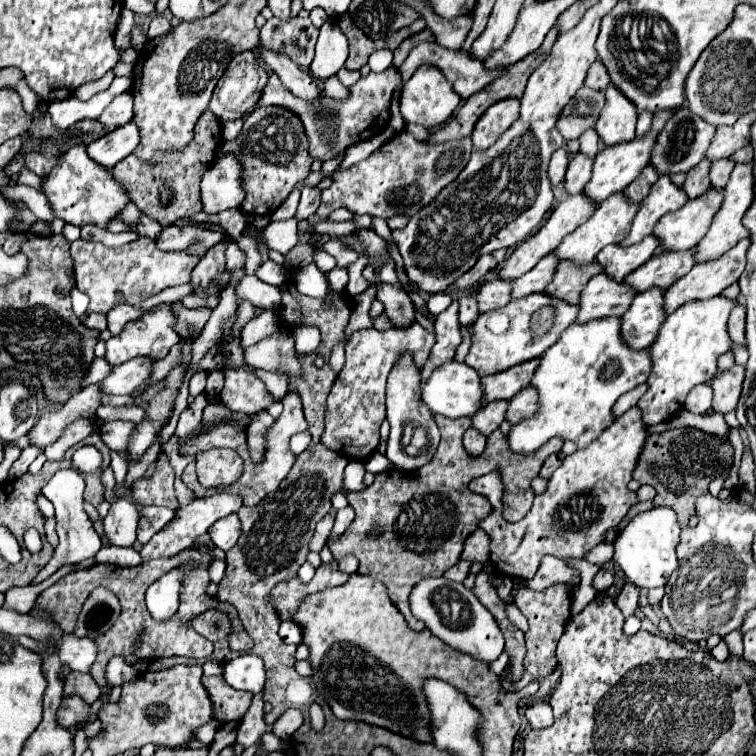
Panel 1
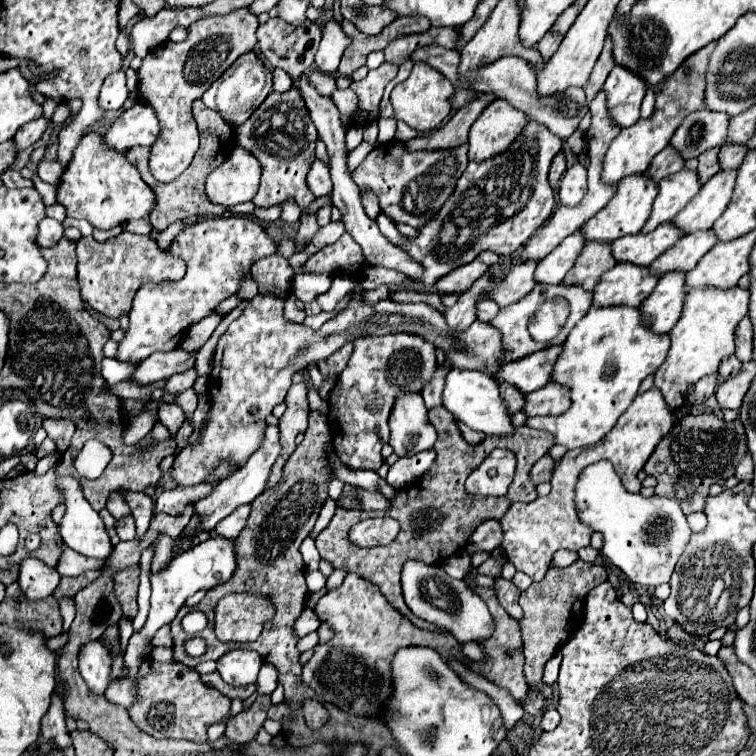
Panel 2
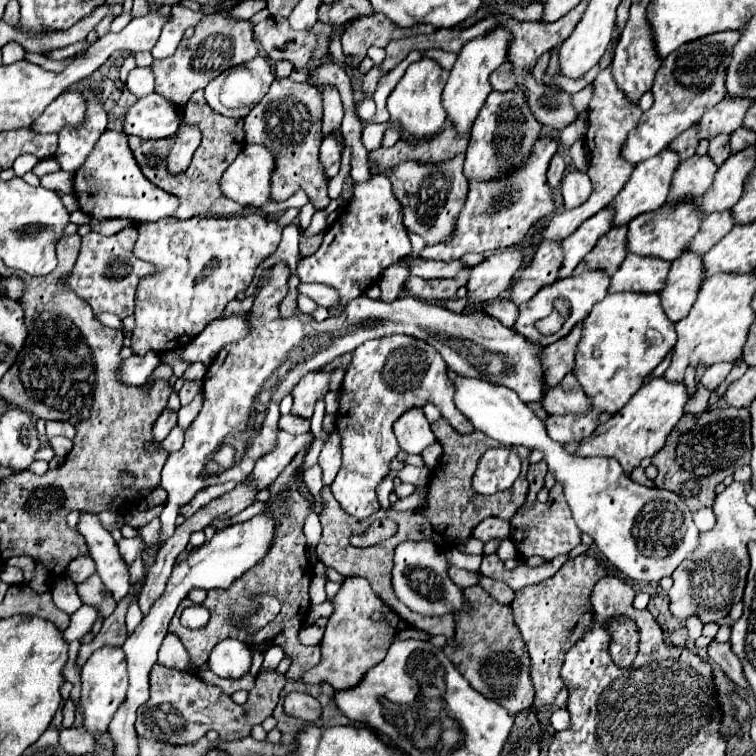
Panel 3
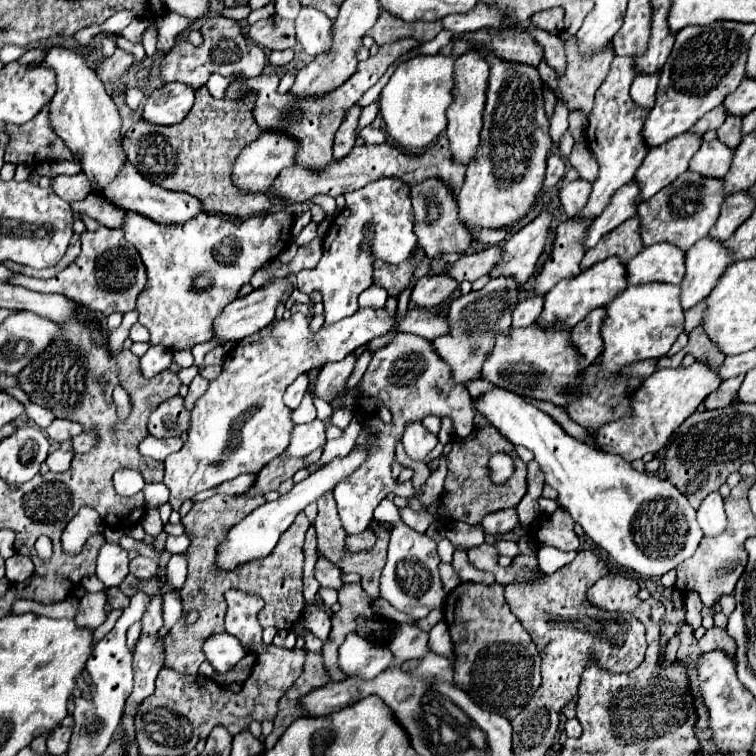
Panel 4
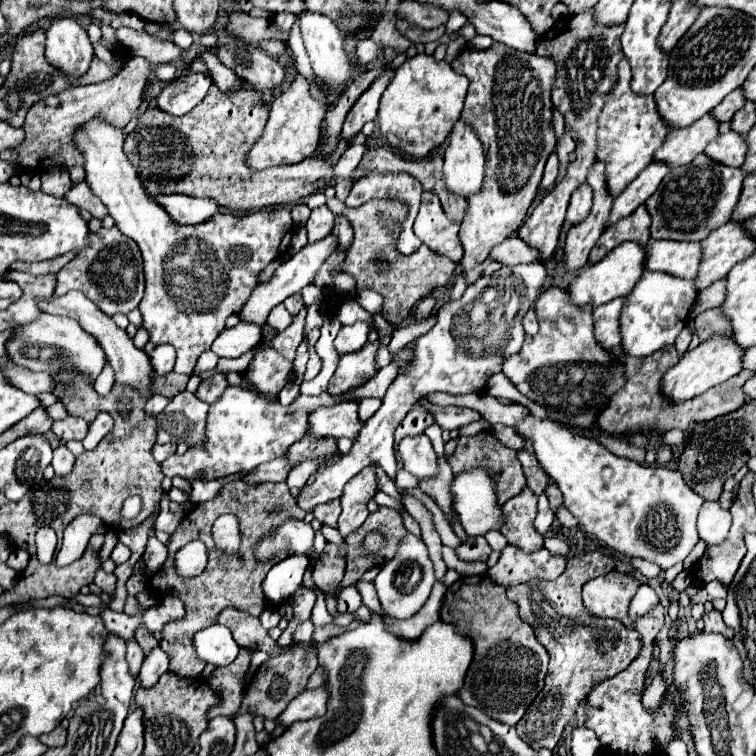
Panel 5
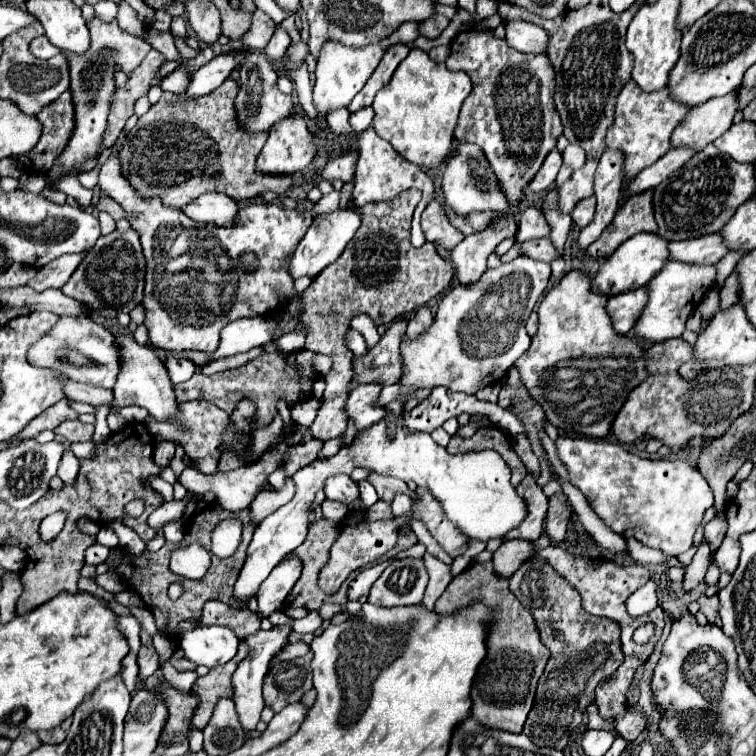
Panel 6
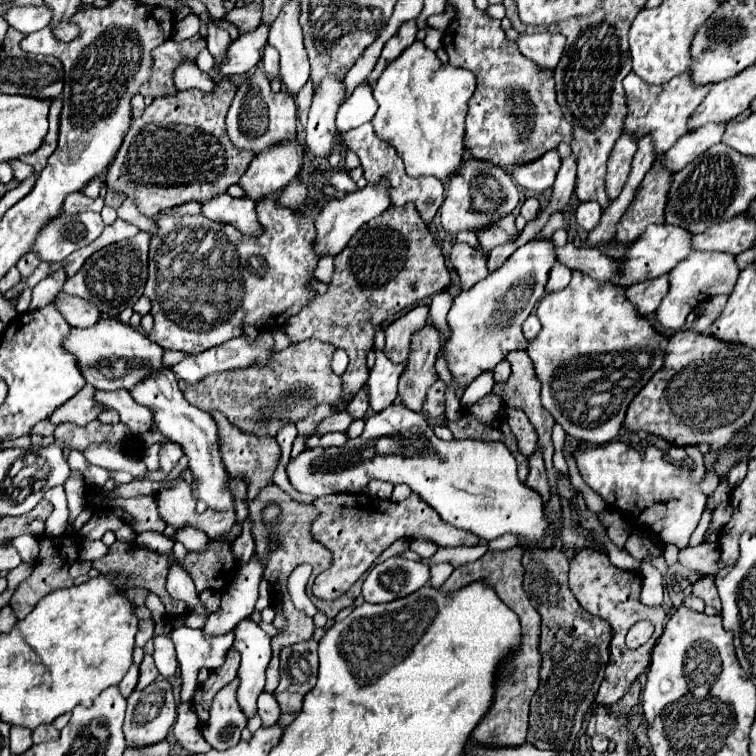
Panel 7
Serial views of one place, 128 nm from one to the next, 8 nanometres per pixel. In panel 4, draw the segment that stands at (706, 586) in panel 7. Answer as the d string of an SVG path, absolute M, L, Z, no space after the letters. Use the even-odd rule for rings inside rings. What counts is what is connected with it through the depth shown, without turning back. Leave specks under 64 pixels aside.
M712 626L710 630L706 630L706 634L698 640L698 646L702 652L710 652L716 648L724 648L728 652L728 656L734 656L734 652L736 652L736 644L734 644L732 636L728 636L726 628L718 628L718 626Z

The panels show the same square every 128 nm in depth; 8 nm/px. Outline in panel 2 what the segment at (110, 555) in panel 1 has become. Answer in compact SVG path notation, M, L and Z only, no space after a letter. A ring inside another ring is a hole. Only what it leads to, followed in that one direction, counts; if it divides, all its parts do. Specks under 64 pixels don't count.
M210 536L206 542L200 542L196 544L194 548L178 554L166 570L158 572L158 574L150 574L150 580L152 580L152 608L150 608L150 614L148 614L148 620L146 624L142 626L142 630L134 632L128 646L126 646L126 654L124 654L124 668L126 668L126 676L124 678L118 678L110 684L108 692L106 692L106 698L112 702L112 704L118 704L122 708L130 708L134 702L136 702L136 678L138 678L138 670L142 666L142 662L148 658L146 654L146 648L152 648L152 638L154 634L170 624L178 610L182 608L182 604L186 602L186 598L190 598L192 594L196 594L198 590L210 590L210 588L216 588L218 584L224 584L228 582L234 572L236 572L236 550L234 550L234 538L224 538L224 536Z

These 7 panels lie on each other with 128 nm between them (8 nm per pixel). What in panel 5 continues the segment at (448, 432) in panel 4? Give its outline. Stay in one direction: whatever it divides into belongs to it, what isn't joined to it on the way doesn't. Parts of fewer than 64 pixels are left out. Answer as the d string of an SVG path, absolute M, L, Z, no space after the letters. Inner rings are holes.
M422 398L420 403L424 403L429 408L432 408L434 412L434 418L436 422L444 428L444 430L454 430L454 428L462 428L474 420L480 420L480 414L476 410L470 410L470 408L458 408L458 406L446 406L446 408L440 408L440 406L432 405L426 398Z

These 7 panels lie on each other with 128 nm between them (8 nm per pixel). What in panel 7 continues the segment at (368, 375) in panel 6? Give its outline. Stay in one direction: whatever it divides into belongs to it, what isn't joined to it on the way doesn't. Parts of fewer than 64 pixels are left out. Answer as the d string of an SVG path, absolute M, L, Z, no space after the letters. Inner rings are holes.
M416 306L410 312L406 312L402 318L394 320L386 328L386 356L392 362L404 362L410 354L412 336L424 328L428 322L428 306Z

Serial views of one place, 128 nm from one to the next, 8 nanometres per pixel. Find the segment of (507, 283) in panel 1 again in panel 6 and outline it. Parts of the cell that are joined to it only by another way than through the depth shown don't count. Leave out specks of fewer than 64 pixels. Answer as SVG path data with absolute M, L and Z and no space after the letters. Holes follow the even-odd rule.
M606 148L596 170L596 196L598 196L596 216L592 224L580 230L580 236L578 236L580 250L586 250L602 234L602 230L612 222L618 210L622 174L624 174L624 154L620 150Z

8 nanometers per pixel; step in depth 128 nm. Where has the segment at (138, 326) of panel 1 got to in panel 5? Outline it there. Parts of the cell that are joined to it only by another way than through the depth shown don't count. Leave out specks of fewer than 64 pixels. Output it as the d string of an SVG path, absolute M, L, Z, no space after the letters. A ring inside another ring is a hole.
M74 16L52 18L46 32L46 58L66 74L84 74L94 58L90 38ZM90 120L80 132L76 132L76 144L82 150L84 158L86 158L86 182L90 186L90 190L106 204L110 216L116 220L116 226L128 234L128 238L136 240L136 244L140 246L142 258L144 258L144 276L146 276L146 292L144 298L140 302L140 312L144 318L144 328L150 334L150 340L160 346L160 344L172 344L176 348L176 368L174 372L178 374L192 374L194 364L198 360L198 356L206 350L210 350L212 342L216 340L216 336L224 330L226 320L230 314L240 312L242 306L246 304L248 296L254 292L254 288L260 284L258 276L260 272L274 262L282 252L288 250L290 240L292 240L292 218L290 218L290 210L288 208L272 208L272 210L260 210L260 212L250 212L250 214L216 214L212 220L192 226L192 228L182 228L178 222L174 222L170 218L170 214L152 198L148 196L148 192L144 190L144 186L140 184L136 170L132 168L132 164L128 164L128 158L122 152L122 144L124 144L124 136L122 130L102 122L102 120ZM196 236L200 240L204 240L210 248L214 248L214 256L216 256L216 270L218 274L212 276L210 282L210 290L186 290L186 292L170 292L166 288L166 266L164 260L172 254L172 246Z

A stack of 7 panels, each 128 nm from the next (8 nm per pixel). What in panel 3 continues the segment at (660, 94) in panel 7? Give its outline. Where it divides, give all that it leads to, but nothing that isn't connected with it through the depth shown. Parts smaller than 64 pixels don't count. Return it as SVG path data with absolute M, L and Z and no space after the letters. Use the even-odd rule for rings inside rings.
M612 64L604 70L600 70L600 74L594 80L594 96L588 106L588 132L586 132L586 146L590 152L588 176L592 180L594 190L592 190L592 196L582 206L578 206L574 210L566 210L562 214L556 214L550 220L550 224L544 230L546 240L562 240L562 238L570 236L584 220L592 218L598 210L608 206L618 196L618 192L624 188L624 184L628 182L628 178L632 176L632 170L634 170L634 164L630 164L622 156L622 148L628 138L628 132L638 126L640 118L642 118L640 106L630 102L628 96L618 88L618 84L612 76Z

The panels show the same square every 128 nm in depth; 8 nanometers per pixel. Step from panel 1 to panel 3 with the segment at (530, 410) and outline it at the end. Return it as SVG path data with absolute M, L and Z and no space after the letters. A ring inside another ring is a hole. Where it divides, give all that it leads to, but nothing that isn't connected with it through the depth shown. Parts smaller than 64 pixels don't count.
M568 374L558 386L548 388L544 396L544 408L548 414L586 414L592 410L592 400L586 396L576 374Z

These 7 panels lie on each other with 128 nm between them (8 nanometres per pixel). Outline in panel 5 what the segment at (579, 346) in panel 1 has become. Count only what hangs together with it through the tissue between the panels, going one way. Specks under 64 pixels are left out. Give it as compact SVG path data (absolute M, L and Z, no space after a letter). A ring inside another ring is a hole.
M644 272L636 288L626 296L624 312L620 316L622 348L630 356L648 356L660 348L674 344L680 330L686 326L692 306L698 298L694 280L684 280L666 272Z

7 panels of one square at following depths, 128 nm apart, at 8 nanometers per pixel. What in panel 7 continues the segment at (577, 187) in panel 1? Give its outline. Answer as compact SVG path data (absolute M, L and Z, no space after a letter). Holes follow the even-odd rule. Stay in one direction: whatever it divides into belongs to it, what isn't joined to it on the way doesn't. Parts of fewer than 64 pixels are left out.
M582 202L582 204L576 208L576 222L578 222L578 226L582 226L586 232L594 230L594 228L600 224L600 218L602 218L602 208L600 208L600 204L596 204L596 202Z

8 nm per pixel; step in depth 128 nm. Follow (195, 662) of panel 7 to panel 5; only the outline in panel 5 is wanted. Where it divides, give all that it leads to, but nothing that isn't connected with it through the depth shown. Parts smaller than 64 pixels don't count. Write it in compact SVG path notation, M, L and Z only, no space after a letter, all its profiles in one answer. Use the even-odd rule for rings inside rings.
M292 554L280 564L274 564L262 584L266 598L272 604L284 604L296 592L296 588L302 586L308 564L310 560L306 554ZM214 624L194 634L194 650L204 662L210 662L214 666L228 666L236 660L240 648L234 642L230 630Z

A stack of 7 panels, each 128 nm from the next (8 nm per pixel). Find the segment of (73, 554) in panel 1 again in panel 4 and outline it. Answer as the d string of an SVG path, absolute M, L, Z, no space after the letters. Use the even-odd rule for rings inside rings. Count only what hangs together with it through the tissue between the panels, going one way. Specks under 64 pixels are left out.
M106 542L100 548L96 576L104 582L106 588L118 586L128 574L128 562L130 562L128 552L124 548L120 548L120 544Z

